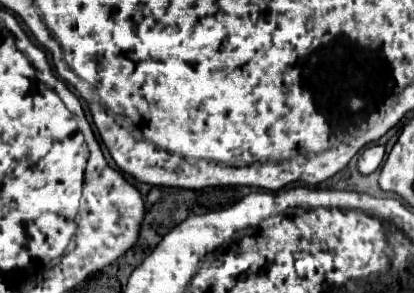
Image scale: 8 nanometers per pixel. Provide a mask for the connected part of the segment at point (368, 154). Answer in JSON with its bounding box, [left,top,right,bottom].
[358,145,384,175]

